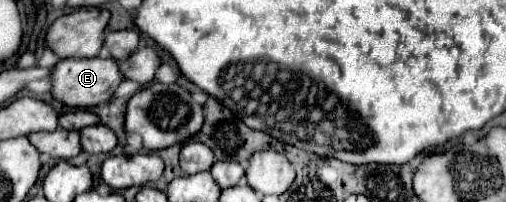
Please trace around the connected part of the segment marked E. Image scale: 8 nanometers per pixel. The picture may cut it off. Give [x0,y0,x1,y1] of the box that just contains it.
[51,58,121,108]

